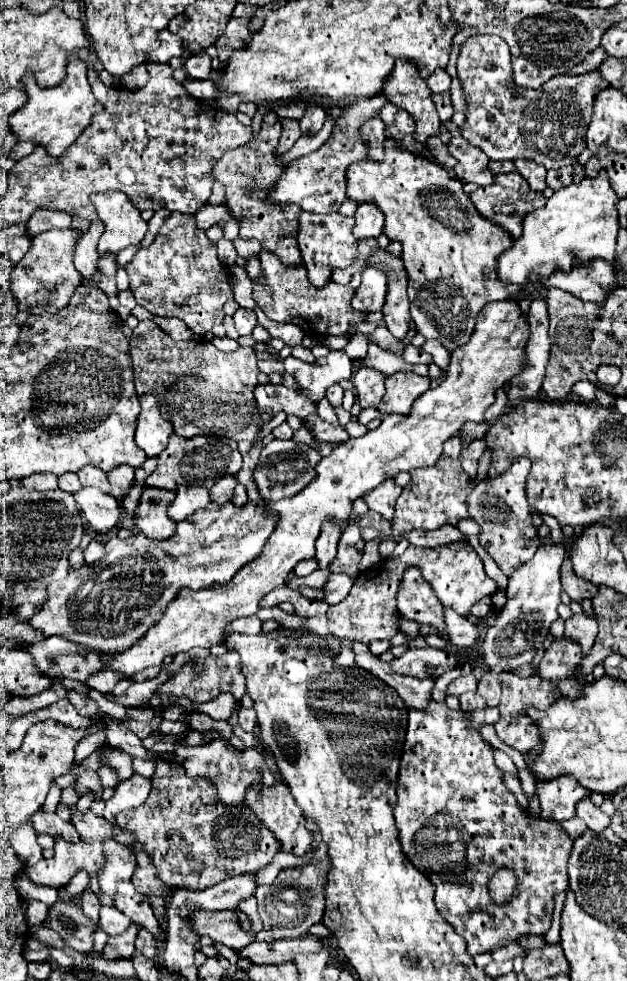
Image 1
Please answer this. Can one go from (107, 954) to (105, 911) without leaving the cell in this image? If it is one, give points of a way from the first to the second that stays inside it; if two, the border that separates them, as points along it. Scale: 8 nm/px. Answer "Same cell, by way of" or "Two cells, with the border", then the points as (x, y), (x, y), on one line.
Two cells, with the border (110, 937), (122, 935), (122, 932), (128, 930), (128, 928), (130, 928), (130, 926), (132, 926), (133, 923)

